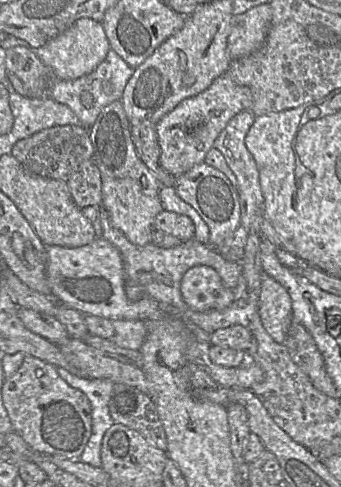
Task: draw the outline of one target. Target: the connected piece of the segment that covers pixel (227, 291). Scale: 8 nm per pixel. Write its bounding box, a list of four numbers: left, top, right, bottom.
[180,265,234,312]

